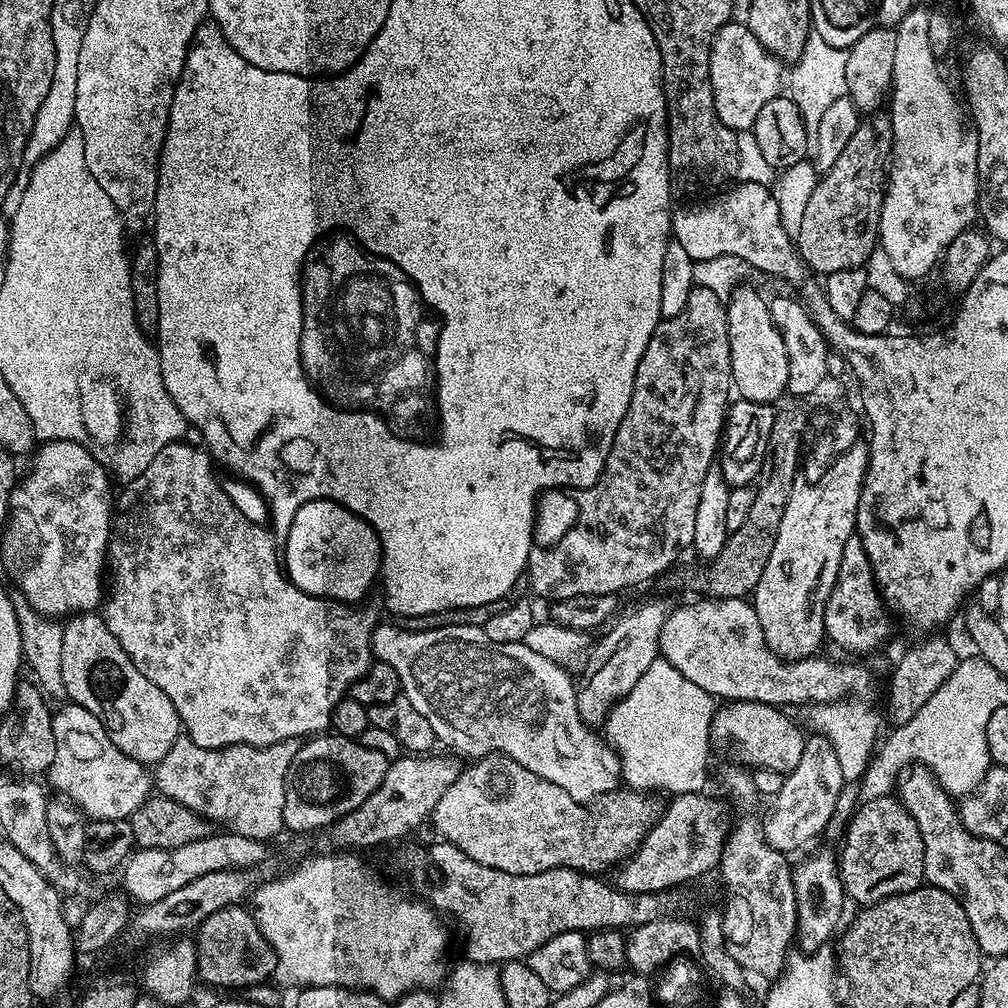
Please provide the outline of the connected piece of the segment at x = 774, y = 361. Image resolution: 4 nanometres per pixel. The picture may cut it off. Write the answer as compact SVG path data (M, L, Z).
M749 286L735 288L726 301L730 334L730 370L735 395L742 400L775 405L776 399L788 391L790 358L786 358L786 342L770 318L768 300Z

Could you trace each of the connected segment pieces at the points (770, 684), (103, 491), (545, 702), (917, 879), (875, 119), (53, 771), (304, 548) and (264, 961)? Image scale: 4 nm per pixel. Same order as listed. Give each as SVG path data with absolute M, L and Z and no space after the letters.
M700 598L697 604L684 604L681 608L673 607L660 631L660 656L678 674L690 678L694 686L702 686L706 694L721 701L749 700L750 702L768 703L777 706L786 704L833 704L845 698L862 698L872 688L872 676L866 669L856 664L831 664L820 660L819 655L808 656L804 660L784 660L770 650L758 622L758 614L751 603L744 598L726 598L714 600Z
M69 440L41 443L31 460L24 481L21 484L19 481L8 497L8 519L3 525L4 552L28 599L25 601L41 615L51 618L68 618L75 613L99 609L106 588L100 579L106 576L108 539L114 531L114 492L112 496L110 473L89 445Z
M380 622L372 630L372 655L376 660L386 662L386 666L394 666L400 679L402 695L410 702L410 706L414 706L414 710L418 710L418 714L422 714L422 718L426 718L426 722L430 722L430 730L434 730L437 741L441 745L444 743L448 747L445 749L451 750L457 757L479 758L493 754L508 756L514 762L518 762L518 766L530 770L530 774L534 774L538 778L546 778L546 782L554 782L554 786L562 786L562 790L566 790L566 794L570 794L570 798L574 798L580 804L589 805L599 800L601 796L605 796L607 792L615 792L621 787L620 758L616 755L616 750L611 743L606 742L601 733L600 737L596 733L599 731L593 730L582 718L582 714L578 714L578 702L576 701L578 688L575 683L572 685L573 677L562 665L554 663L550 658L542 658L542 654L534 654L534 650L530 650L530 646L526 646L523 642L518 644L490 642L490 638L486 638L483 628L475 628L469 624L431 628L425 632L407 632L396 627L395 623Z
M891 794L861 803L855 813L855 826L856 829L852 828L847 833L848 845L845 846L844 853L840 852L838 856L839 863L842 865L839 869L839 876L849 901L857 900L857 905L860 906L876 904L880 900L885 900L887 896L909 892L925 883L922 834L918 834L918 826L914 818L910 818L910 814L895 795Z
M868 114L861 119L842 155L830 171L817 179L814 194L810 194L802 226L794 233L794 243L800 259L811 271L813 268L819 274L827 274L847 268L864 268L871 252L878 247L894 146L891 115L880 115Z
M65 703L52 717L57 754L46 780L92 820L127 820L154 792L154 776L110 740L101 721L78 704Z
M311 500L297 510L294 522L290 522L288 537L282 545L282 563L298 590L356 606L381 575L380 539L349 508L333 500Z
M231 904L210 914L210 918L195 929L194 943L196 975L216 988L252 988L263 980L273 979L276 955L272 947L264 943L264 936L247 907Z

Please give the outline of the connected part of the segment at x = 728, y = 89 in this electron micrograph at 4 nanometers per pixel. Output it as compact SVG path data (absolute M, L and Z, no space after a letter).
M729 22L716 31L710 50L710 86L714 90L714 110L718 118L736 133L752 129L762 111L762 106L770 98L781 95L780 68L781 61L768 53L767 49L754 38L747 23Z

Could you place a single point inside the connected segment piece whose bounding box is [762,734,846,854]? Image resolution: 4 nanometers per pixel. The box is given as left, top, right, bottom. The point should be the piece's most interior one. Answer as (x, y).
(803, 806)

